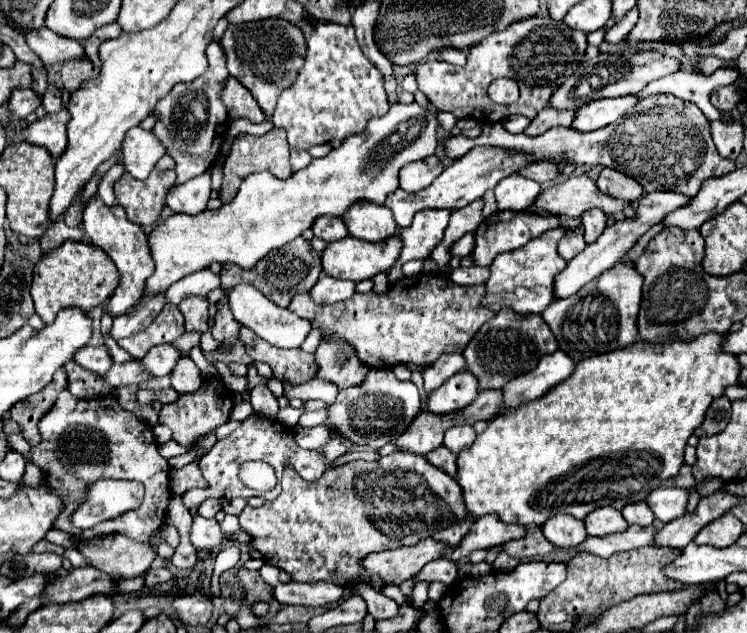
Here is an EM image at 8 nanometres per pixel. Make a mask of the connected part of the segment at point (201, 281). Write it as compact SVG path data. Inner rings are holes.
M210 270L204 272L194 272L192 276L186 276L184 280L178 280L168 288L166 292L166 302L170 304L180 304L184 294L196 294L196 296L206 296L210 290L220 286L220 274L214 274Z

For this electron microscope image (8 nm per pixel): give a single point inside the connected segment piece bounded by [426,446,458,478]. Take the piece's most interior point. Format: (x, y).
(442, 458)

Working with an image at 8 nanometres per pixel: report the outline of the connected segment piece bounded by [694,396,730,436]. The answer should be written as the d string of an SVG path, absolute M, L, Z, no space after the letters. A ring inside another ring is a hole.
M720 396L720 398L716 398L710 404L702 426L694 434L696 436L714 436L714 434L720 434L726 428L728 420L730 420L730 400L726 396Z

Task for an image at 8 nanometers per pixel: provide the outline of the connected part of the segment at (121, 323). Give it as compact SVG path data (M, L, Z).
M160 292L160 296L154 296L154 298L144 298L128 314L114 318L114 326L110 334L114 336L114 340L132 336L148 328L148 324L152 324L152 320L160 314L162 308L164 308L164 292Z

